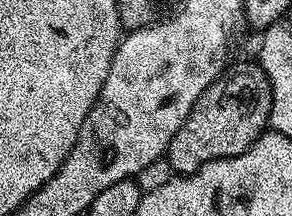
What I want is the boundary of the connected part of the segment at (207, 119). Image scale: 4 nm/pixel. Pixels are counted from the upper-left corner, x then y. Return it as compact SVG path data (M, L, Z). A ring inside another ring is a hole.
M255 61L235 62L198 96L194 108L190 108L190 116L186 116L182 128L174 132L166 158L172 161L177 175L193 174L210 160L238 156L265 133L270 122L272 85Z

